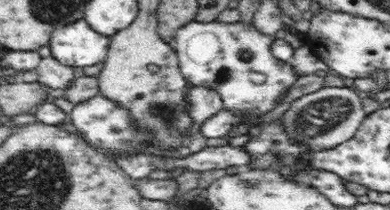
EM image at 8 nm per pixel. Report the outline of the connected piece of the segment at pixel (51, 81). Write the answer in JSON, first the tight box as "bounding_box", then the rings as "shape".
{"bounding_box":[38,56,74,95],"shape":[[[54,56],[41,58],[38,67],[38,82],[50,95],[63,94],[74,81],[74,68],[60,63]]]}

